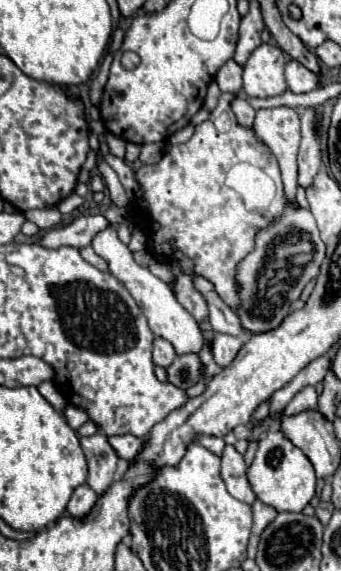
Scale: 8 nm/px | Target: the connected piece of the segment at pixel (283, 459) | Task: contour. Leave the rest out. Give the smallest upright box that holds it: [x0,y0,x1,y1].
[247,430,315,512]

